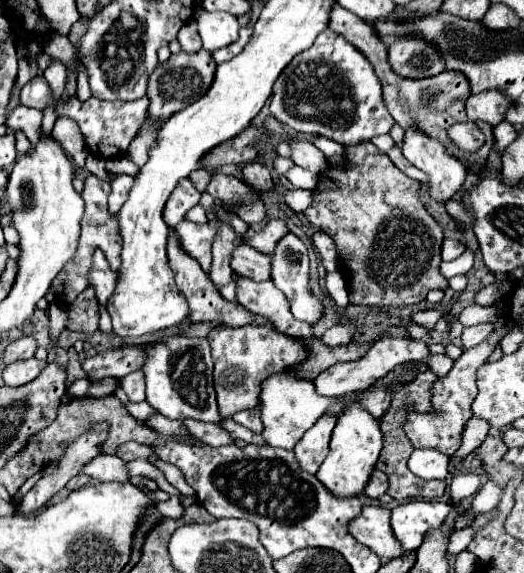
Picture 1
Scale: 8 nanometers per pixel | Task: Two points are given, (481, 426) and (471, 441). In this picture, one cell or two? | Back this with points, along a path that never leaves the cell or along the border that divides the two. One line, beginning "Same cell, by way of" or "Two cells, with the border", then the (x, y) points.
Same cell, by way of (473, 434)

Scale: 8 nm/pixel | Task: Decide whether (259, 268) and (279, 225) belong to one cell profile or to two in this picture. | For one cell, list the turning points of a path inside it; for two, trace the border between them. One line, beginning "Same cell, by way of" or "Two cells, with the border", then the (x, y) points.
Two cells, with the border (241, 239), (244, 245), (250, 246), (253, 250), (257, 250), (257, 252), (260, 252), (264, 255), (270, 255)

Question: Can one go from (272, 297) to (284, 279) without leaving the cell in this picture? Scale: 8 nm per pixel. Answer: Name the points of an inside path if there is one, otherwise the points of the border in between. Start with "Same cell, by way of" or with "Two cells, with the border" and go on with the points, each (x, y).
Two cells, with the border (271, 280), (288, 298), (292, 315), (297, 320), (313, 325)

